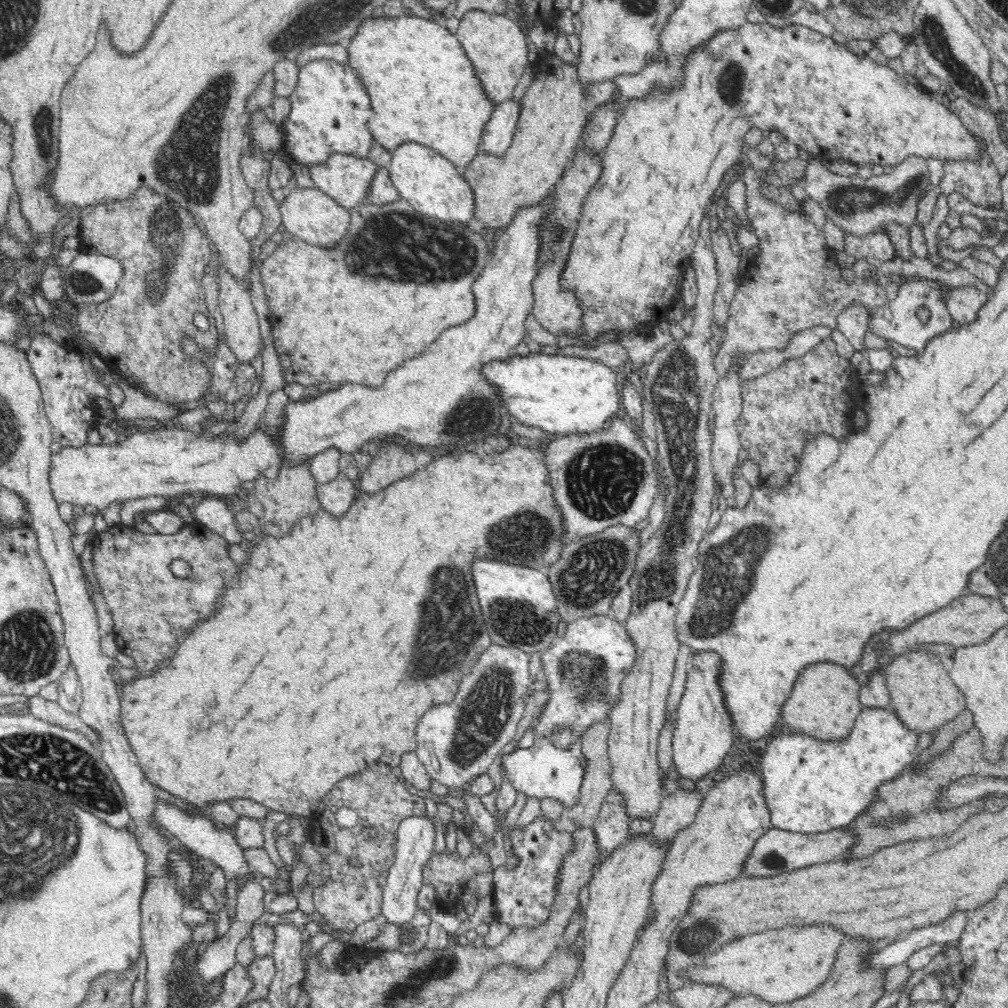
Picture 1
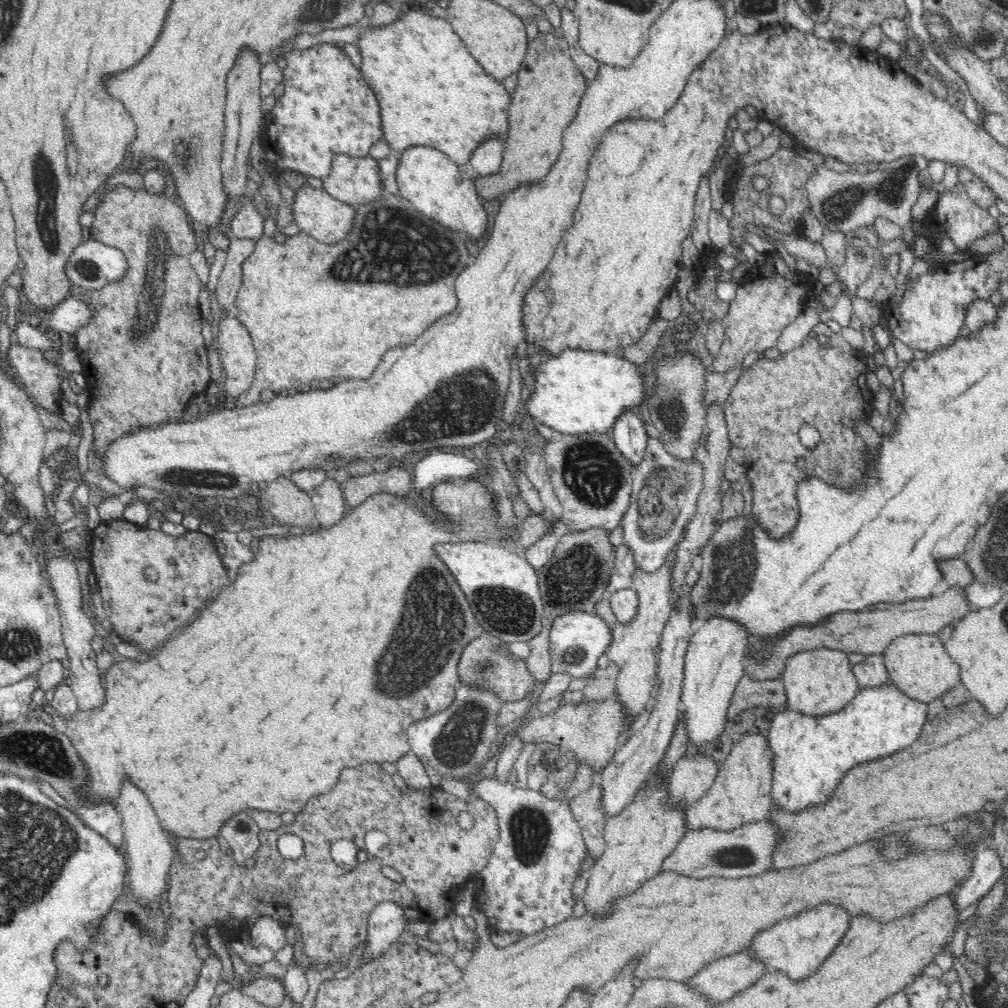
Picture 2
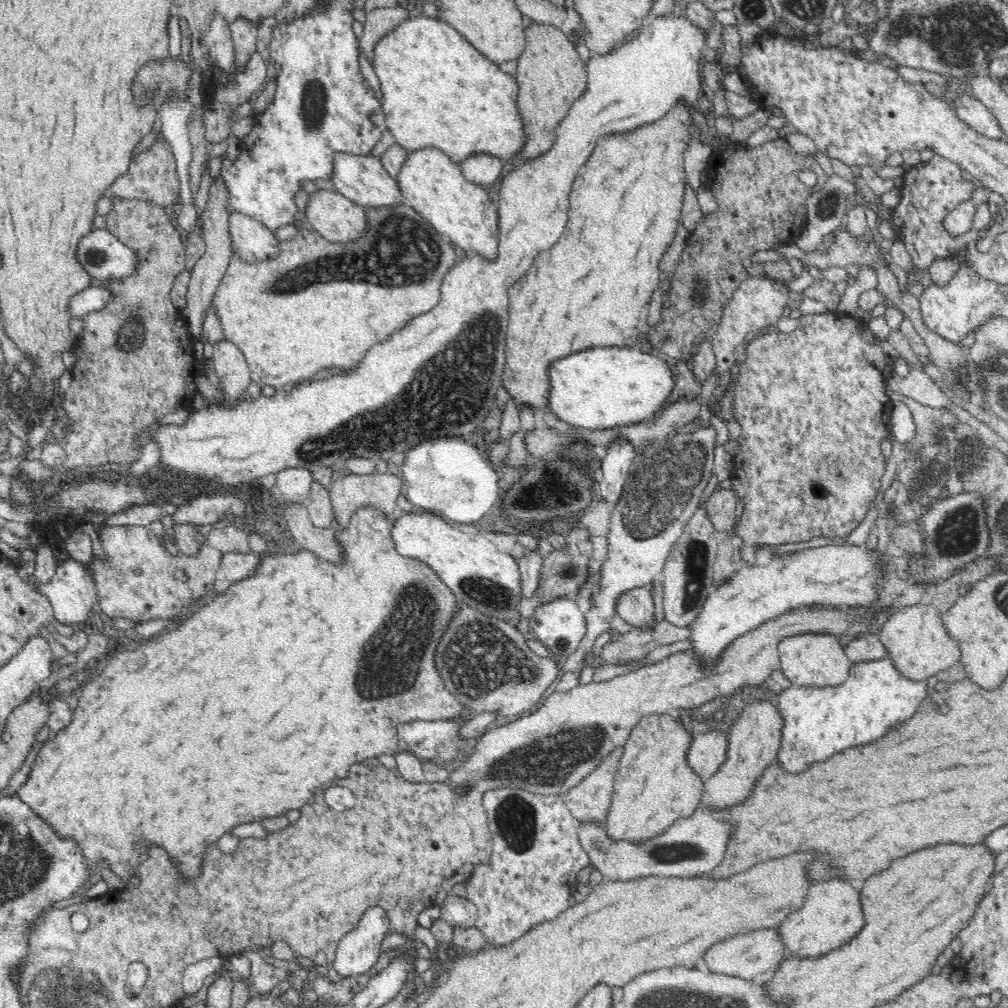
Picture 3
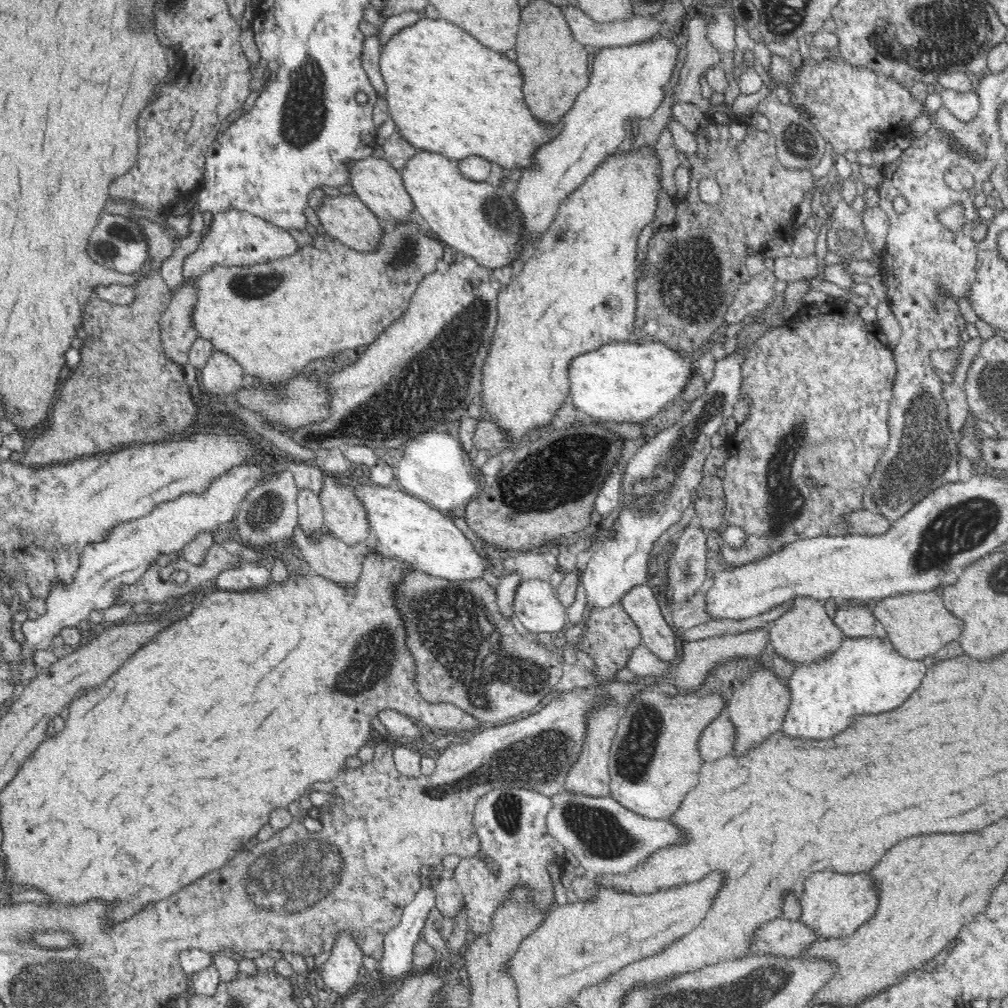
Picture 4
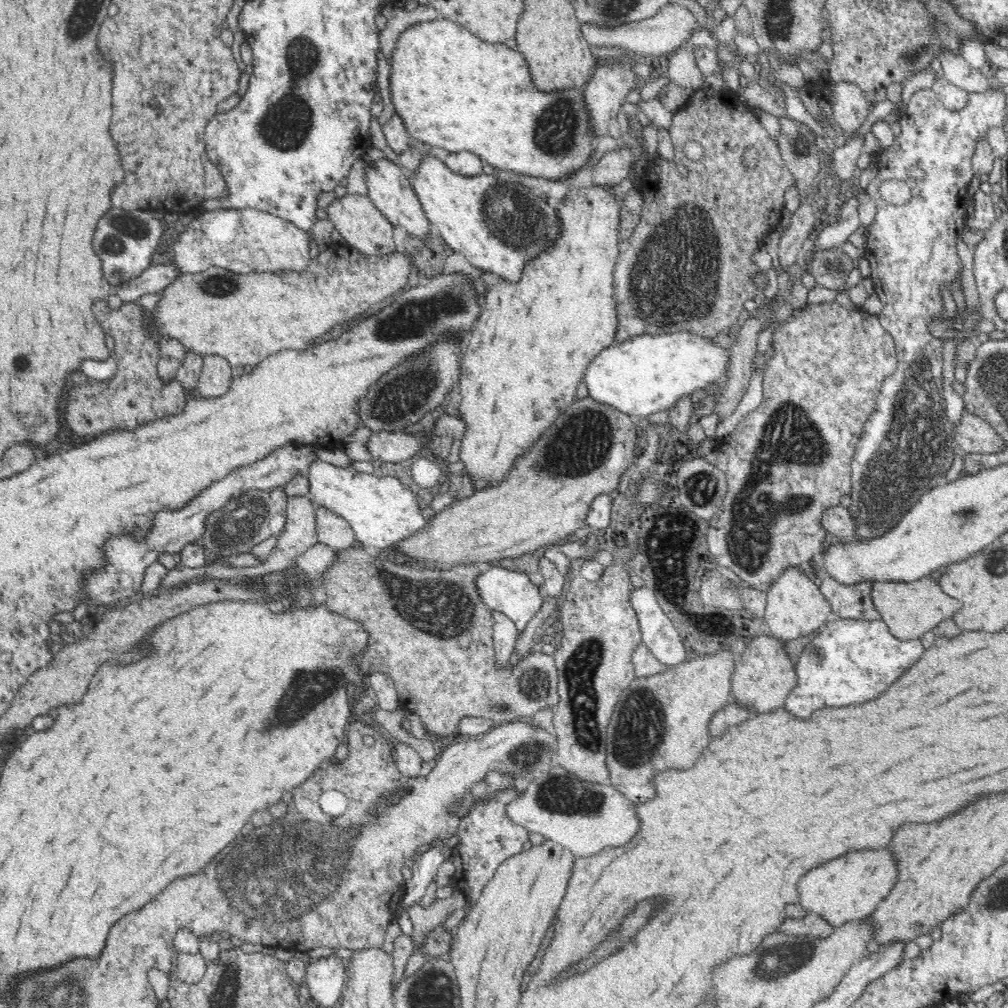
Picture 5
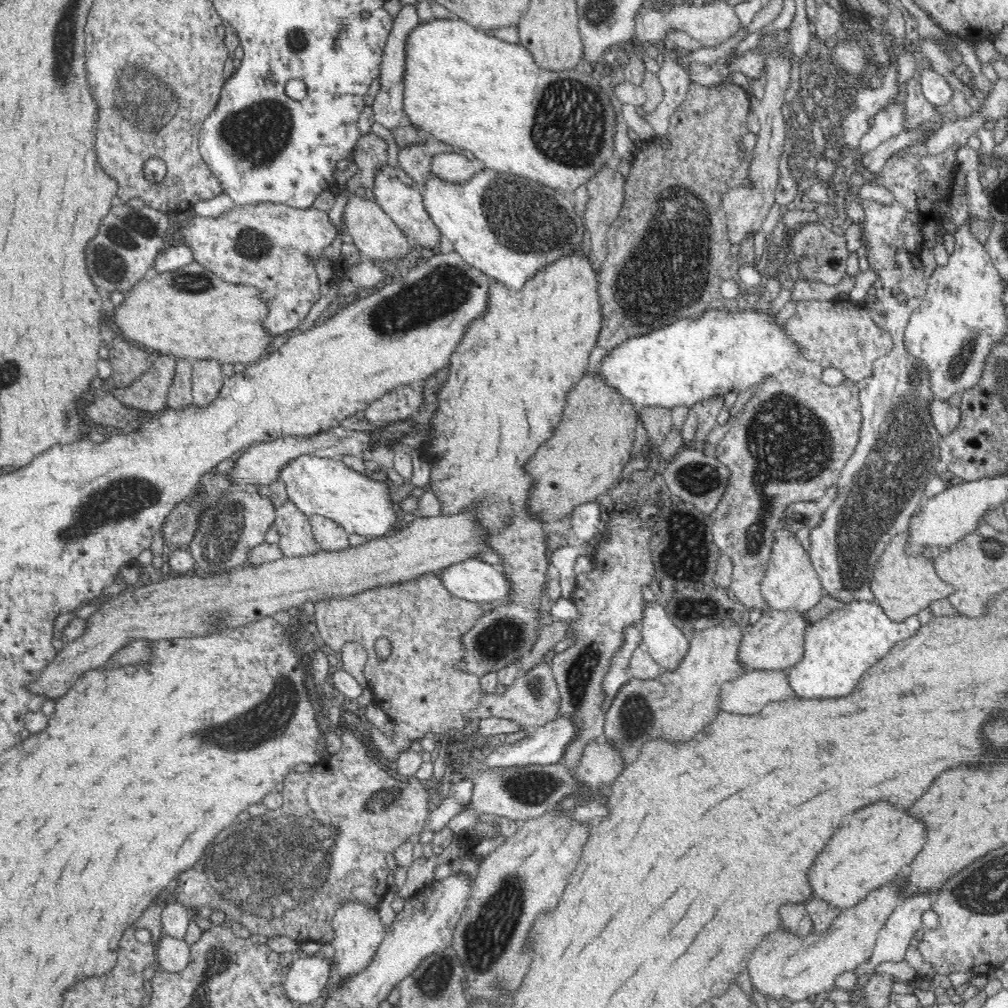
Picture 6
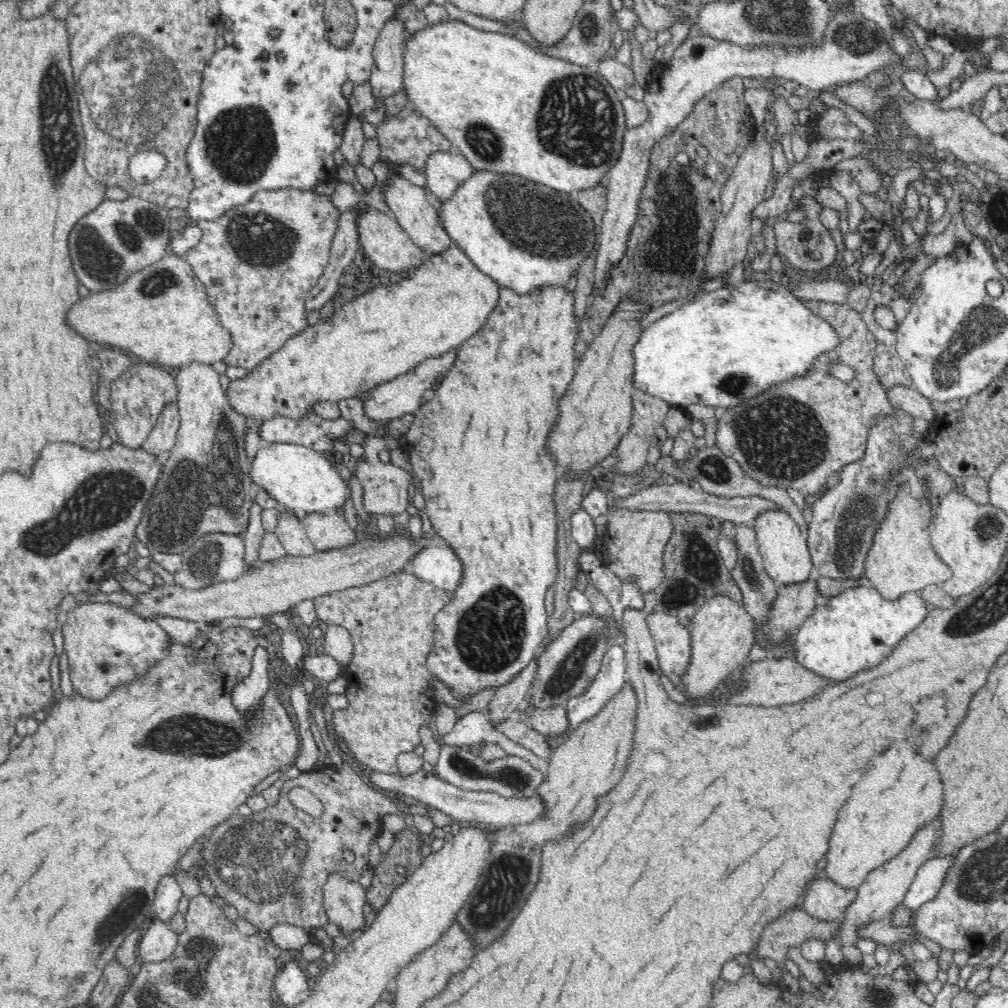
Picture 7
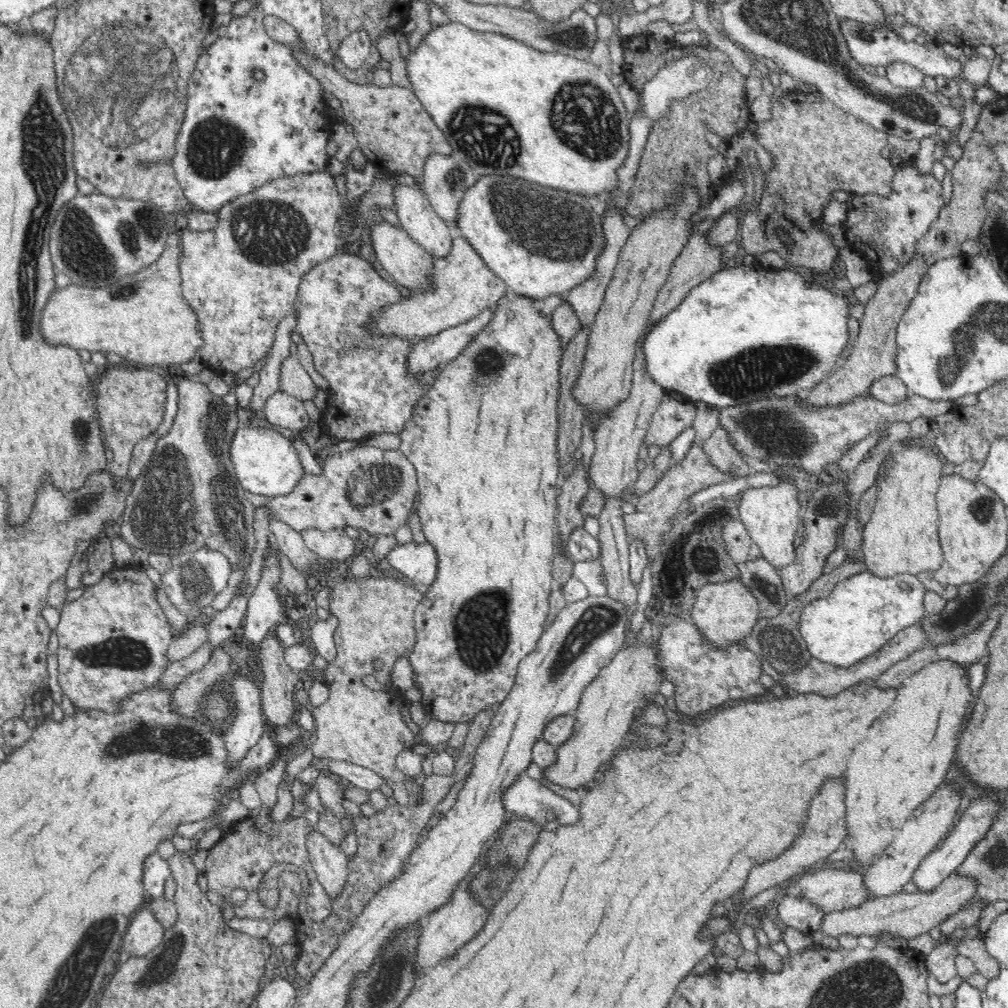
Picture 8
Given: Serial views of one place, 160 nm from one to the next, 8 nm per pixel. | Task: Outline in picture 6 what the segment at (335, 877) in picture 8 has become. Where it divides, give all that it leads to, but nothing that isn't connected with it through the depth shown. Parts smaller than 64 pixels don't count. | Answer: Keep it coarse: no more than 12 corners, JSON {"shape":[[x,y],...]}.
{"shape":[[348,900],[332,916],[334,979],[364,970],[384,941],[374,906]]}

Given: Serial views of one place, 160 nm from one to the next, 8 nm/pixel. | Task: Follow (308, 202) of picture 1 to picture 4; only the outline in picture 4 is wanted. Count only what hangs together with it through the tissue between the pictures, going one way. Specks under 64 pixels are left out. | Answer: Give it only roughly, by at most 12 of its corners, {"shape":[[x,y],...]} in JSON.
{"shape":[[352,193],[327,195],[322,233],[350,249],[378,246],[386,225]]}

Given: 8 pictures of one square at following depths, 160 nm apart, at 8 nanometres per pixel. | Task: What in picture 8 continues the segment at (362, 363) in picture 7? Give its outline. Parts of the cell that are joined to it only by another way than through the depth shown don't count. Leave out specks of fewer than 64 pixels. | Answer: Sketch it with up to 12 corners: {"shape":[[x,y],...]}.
{"shape":[[455,234],[430,286],[370,331],[414,345],[493,308],[507,284]]}

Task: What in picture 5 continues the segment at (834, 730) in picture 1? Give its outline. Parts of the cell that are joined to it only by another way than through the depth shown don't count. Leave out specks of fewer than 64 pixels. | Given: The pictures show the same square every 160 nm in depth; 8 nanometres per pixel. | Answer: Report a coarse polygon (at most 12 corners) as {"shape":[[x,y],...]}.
{"shape":[[800,567],[770,583],[764,629],[783,642],[819,631],[831,605]]}

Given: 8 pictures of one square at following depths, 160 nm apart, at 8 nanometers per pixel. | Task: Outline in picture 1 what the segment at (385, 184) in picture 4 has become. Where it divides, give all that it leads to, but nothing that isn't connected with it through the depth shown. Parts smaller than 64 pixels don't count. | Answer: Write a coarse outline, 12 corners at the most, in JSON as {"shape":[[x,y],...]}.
{"shape":[[332,153],[313,186],[350,210],[367,202],[379,166]]}

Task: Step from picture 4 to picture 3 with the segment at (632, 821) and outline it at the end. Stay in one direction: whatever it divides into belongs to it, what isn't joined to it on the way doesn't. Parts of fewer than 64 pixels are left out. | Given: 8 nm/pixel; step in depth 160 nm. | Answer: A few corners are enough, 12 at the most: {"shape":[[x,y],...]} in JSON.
{"shape":[[700,808],[638,845],[578,822],[607,880],[708,878],[734,825]]}

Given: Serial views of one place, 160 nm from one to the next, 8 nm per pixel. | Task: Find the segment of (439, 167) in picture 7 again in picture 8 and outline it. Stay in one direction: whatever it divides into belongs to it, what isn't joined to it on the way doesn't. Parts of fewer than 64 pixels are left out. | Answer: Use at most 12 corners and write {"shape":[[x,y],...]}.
{"shape":[[431,154],[421,189],[455,231],[459,202],[478,176],[451,155]]}

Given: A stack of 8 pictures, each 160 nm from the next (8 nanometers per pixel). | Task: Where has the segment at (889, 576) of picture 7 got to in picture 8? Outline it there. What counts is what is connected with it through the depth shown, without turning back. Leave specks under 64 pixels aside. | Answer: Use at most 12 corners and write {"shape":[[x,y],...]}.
{"shape":[[906,440],[880,465],[865,570],[940,570],[942,462]]}

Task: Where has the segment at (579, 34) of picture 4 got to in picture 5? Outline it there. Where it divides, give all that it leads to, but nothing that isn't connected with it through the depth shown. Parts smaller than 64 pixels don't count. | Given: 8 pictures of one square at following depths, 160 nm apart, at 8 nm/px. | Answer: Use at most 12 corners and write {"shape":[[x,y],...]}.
{"shape":[[667,3],[651,18],[606,27],[582,23],[598,47],[664,61],[700,27]]}

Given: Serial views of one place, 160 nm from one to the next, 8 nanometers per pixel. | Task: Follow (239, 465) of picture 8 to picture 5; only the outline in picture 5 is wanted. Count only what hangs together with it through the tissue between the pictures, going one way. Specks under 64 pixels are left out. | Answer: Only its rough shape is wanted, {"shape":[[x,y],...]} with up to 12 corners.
{"shape":[[312,462],[309,498],[387,552],[429,516],[396,477]]}

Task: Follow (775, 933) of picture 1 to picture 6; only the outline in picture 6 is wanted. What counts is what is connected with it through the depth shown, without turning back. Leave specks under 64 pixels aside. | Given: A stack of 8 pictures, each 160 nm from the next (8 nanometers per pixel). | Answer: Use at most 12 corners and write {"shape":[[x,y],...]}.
{"shape":[[884,802],[844,818],[808,872],[812,897],[856,906],[924,847]]}

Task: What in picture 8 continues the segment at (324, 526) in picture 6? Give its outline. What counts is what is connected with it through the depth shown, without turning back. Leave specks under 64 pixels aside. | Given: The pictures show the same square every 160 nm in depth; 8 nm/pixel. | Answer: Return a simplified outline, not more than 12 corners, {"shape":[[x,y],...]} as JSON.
{"shape":[[344,528],[300,533],[310,550],[336,565],[354,554]]}

